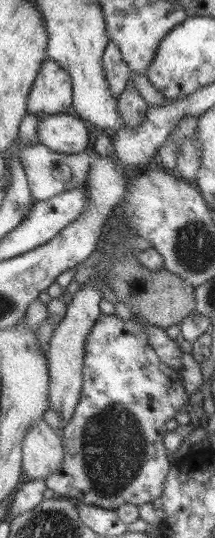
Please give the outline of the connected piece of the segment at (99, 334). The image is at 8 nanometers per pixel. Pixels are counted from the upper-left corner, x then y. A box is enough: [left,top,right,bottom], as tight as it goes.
[45,314,188,510]

